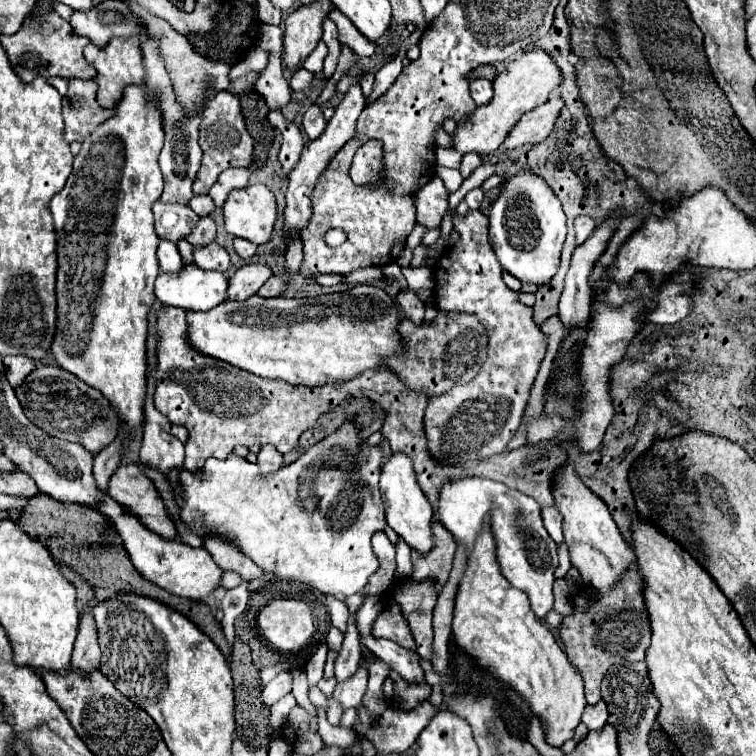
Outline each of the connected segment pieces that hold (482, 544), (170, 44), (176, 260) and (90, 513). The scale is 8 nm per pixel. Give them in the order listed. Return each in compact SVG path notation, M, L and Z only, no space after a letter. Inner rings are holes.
M488 527L476 539L474 551L468 559L468 569L458 585L452 635L454 641L470 653L478 665L494 673L500 681L508 683L528 701L532 713L546 721L546 743L560 747L572 739L572 731L580 723L580 715L586 707L584 679L568 655L560 649L550 629L530 609L528 597L510 587L500 573L494 557L494 537Z
M128 3L128 7L136 13L136 15L142 15L142 19L148 23L148 31L156 37L160 37L160 51L162 55L166 57L166 67L172 75L172 83L174 83L174 89L176 89L176 95L178 95L178 101L186 107L184 111L200 111L202 103L204 103L204 89L206 89L206 79L216 79L216 87L218 91L222 89L228 89L230 87L230 79L228 77L230 66L222 61L208 61L204 57L200 57L198 53L194 53L190 41L180 35L174 27L170 27L164 19L148 13L146 9L138 7L138 3Z
M160 239L158 261L160 261L162 271L178 271L178 267L182 267L182 257L178 253L176 243L172 243L168 239Z
M42 493L28 499L28 507L22 511L20 519L16 521L16 525L26 535L34 537L36 541L40 539L40 543L52 553L52 557L58 563L68 565L74 573L78 573L82 579L86 579L88 585L94 589L96 601L108 599L110 595L114 595L118 591L134 591L134 593L148 595L148 597L154 597L158 601L164 601L172 609L178 609L184 615L188 615L200 629L204 629L214 639L214 643L224 651L224 655L228 655L228 643L222 635L220 623L214 619L208 605L202 603L202 601L194 603L192 599L178 599L176 595L170 595L168 591L164 591L158 585L144 579L134 569L134 565L130 563L130 559L126 555L126 549L106 549L104 551L106 543L104 543L104 537L100 533L102 523L104 523L104 517L92 505L84 507L80 503L60 503L60 501L54 501L48 495L42 495ZM196 617L200 617L200 619L196 619Z

